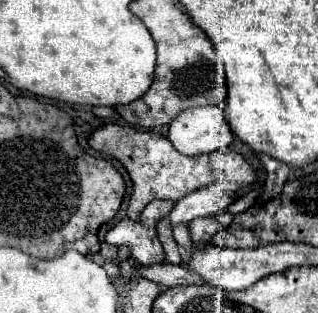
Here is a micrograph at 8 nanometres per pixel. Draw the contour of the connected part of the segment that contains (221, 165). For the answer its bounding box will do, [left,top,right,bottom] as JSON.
[89,123,255,221]

